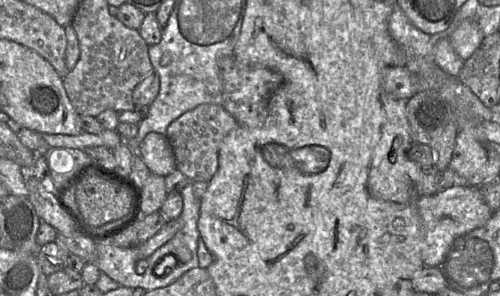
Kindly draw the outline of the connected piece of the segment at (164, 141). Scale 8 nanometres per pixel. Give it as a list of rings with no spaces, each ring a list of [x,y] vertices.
[[[148,133],[139,146],[138,155],[152,174],[165,177],[177,169],[172,146],[164,134]]]

